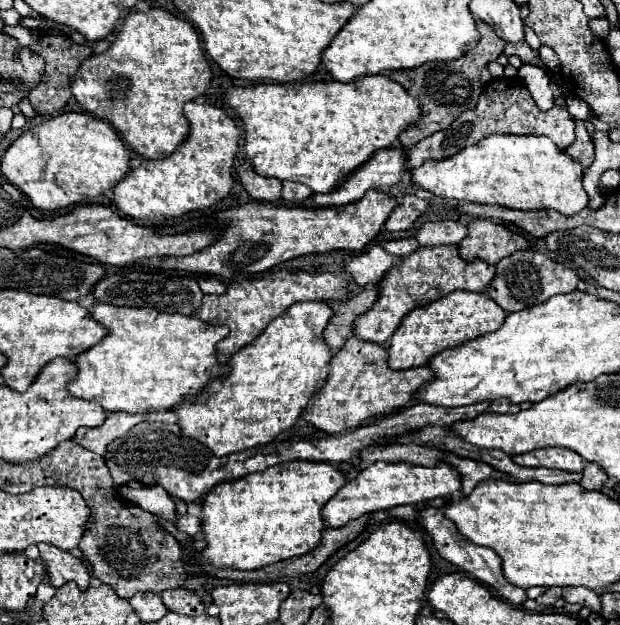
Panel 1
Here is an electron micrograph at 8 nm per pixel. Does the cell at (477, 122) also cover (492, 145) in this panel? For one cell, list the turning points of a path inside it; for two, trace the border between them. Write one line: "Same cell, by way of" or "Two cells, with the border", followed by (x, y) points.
Two cells, with the border (437, 160), (454, 156), (457, 152), (460, 152), (462, 147), (479, 143), (483, 138), (490, 135), (514, 134), (546, 137)

